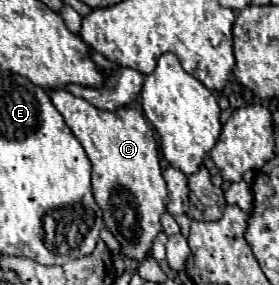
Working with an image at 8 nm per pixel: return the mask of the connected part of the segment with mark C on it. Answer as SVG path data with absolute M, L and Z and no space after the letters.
M56 89L50 93L54 107L62 113L66 125L72 129L76 139L82 143L88 159L92 161L92 187L94 187L94 199L98 207L104 213L104 225L112 231L116 241L120 243L122 255L134 261L144 261L150 255L152 241L162 231L160 217L166 213L168 205L168 187L162 175L158 143L154 139L154 131L144 121L142 113L132 107L122 107L118 111L100 111L94 105L90 105L86 99L74 97L72 93L64 89Z

